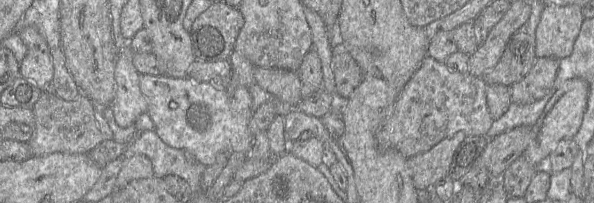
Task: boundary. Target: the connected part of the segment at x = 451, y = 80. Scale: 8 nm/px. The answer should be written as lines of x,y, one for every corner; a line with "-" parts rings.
427,55
374,133
378,149
396,150
408,159
459,131
467,136
487,135
494,120
487,105
486,87
481,77
450,69

